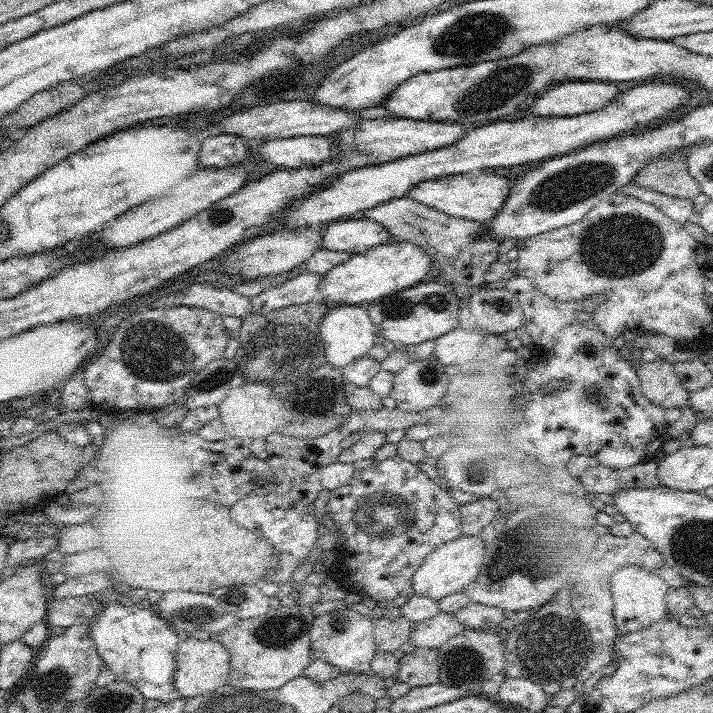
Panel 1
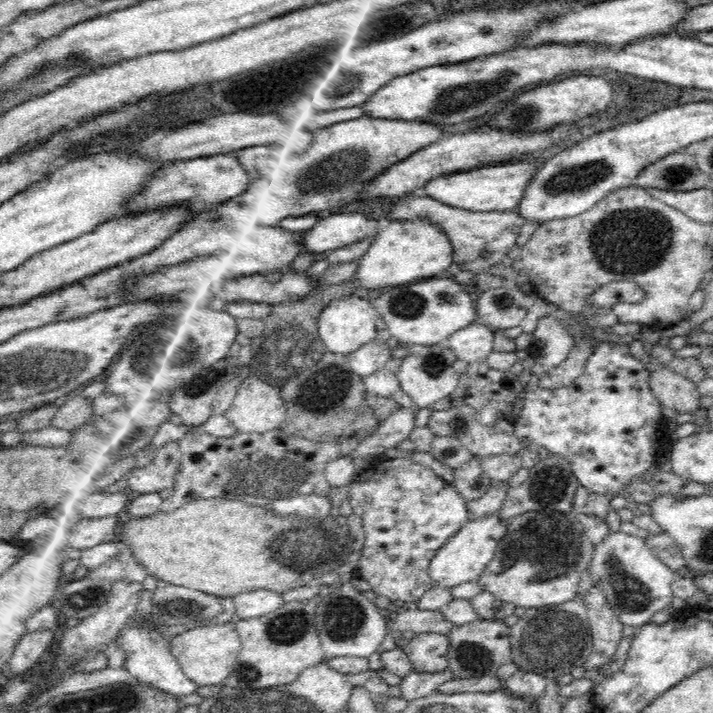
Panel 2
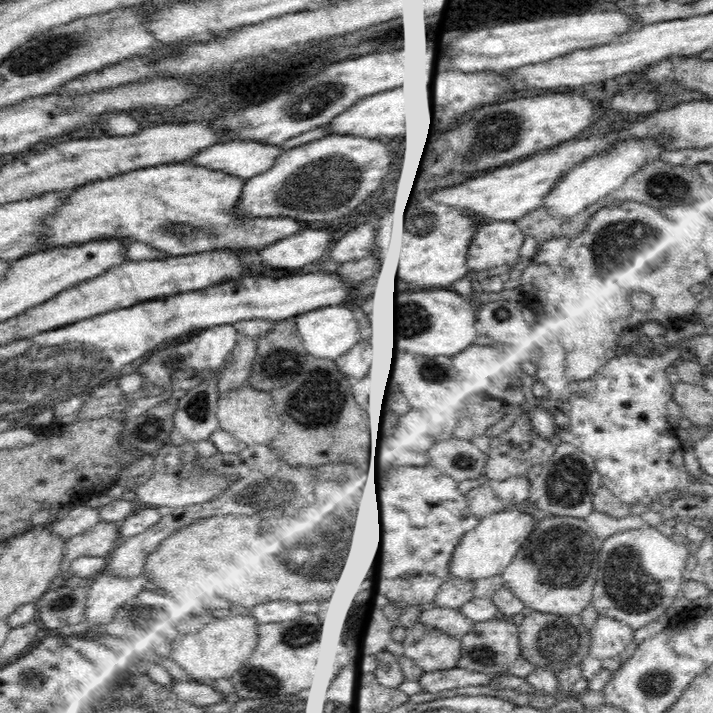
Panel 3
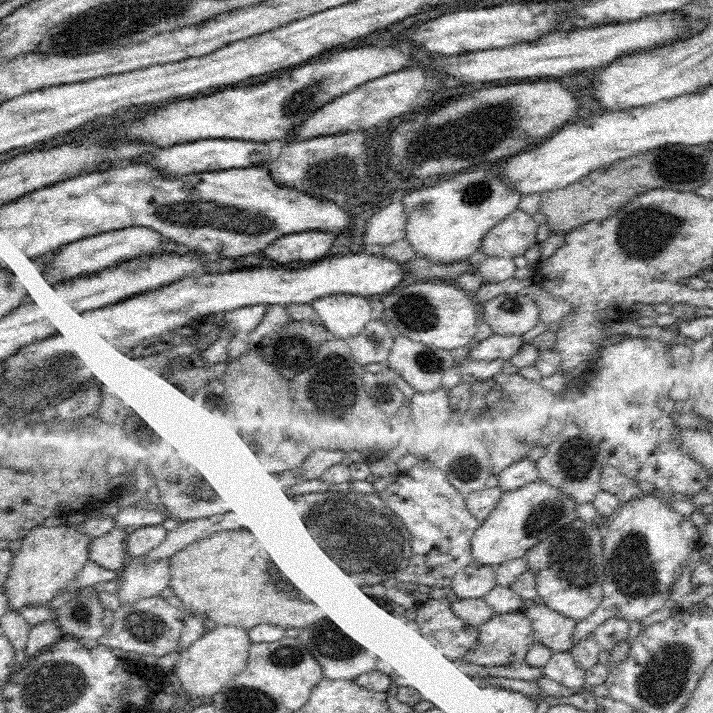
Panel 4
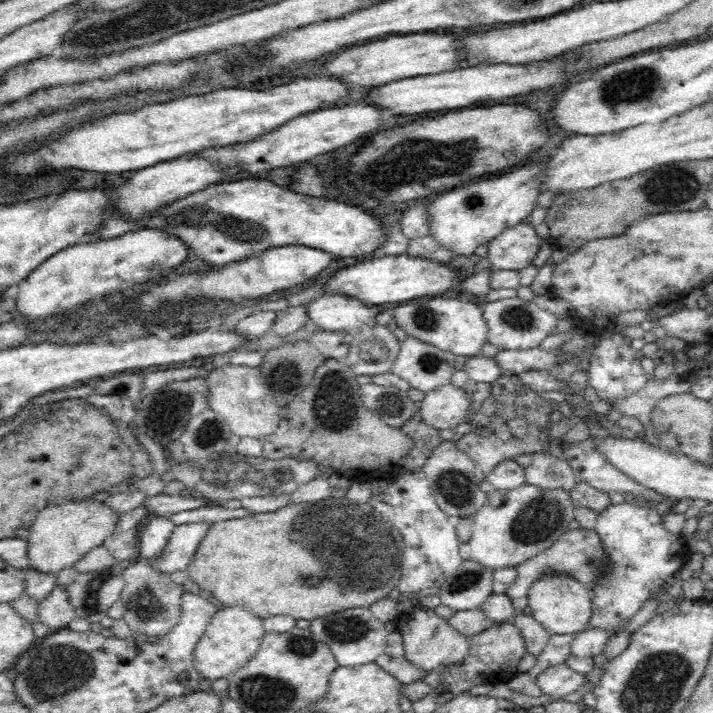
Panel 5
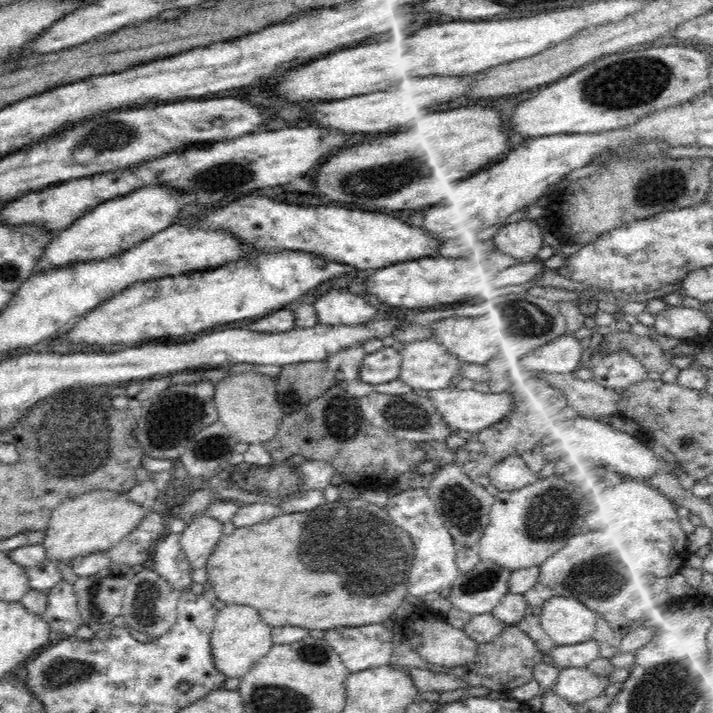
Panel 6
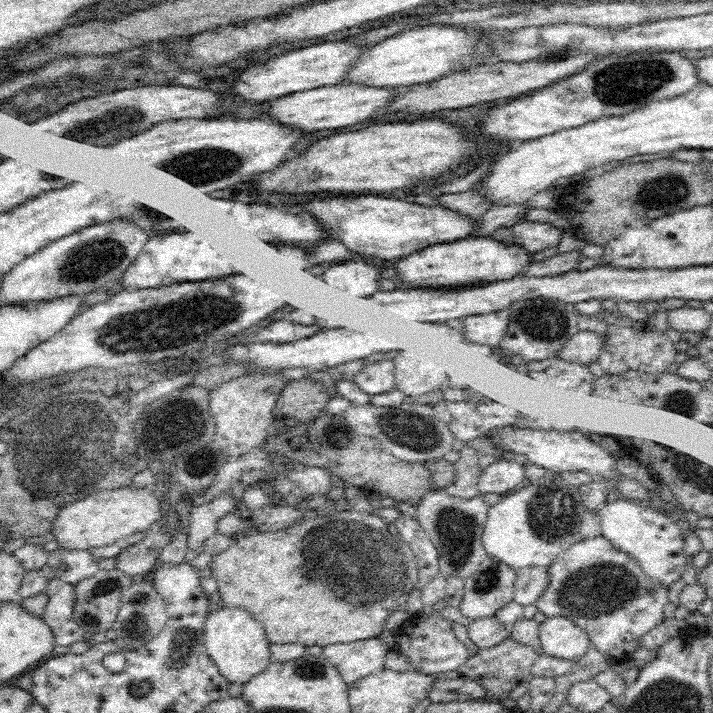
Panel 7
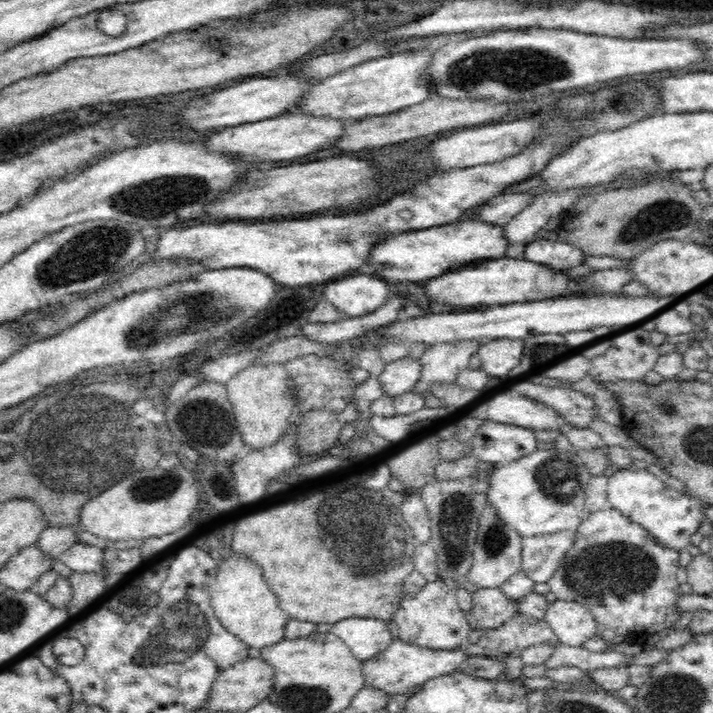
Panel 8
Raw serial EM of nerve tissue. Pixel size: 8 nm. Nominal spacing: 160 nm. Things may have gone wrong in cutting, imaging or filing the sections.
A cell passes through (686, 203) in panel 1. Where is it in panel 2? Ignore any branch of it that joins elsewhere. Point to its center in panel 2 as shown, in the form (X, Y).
(699, 205)

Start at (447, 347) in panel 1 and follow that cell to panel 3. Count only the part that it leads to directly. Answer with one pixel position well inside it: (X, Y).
(472, 367)

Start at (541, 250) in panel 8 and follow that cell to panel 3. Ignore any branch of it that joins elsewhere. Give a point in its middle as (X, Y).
(494, 245)

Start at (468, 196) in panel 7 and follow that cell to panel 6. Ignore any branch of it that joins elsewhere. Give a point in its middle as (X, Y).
(442, 221)

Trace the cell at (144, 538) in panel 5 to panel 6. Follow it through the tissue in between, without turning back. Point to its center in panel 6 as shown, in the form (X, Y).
(122, 693)

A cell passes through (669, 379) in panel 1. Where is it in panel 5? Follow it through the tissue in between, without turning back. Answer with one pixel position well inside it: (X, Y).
(686, 424)

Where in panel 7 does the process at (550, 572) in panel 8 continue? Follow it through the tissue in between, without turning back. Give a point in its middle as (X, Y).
(530, 583)

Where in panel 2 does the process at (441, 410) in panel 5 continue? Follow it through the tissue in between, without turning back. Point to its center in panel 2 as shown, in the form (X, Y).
(397, 428)

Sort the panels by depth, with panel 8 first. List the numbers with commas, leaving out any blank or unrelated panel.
8, 7, 6, 5, 4, 3, 2, 1

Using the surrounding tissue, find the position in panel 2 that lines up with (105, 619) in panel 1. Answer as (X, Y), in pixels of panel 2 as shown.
(108, 613)

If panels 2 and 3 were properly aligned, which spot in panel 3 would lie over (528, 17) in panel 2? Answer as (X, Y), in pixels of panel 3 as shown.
(517, 27)

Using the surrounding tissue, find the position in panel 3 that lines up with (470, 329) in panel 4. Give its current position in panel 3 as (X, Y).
(473, 339)

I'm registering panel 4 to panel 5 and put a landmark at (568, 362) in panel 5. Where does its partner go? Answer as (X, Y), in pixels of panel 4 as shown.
(576, 346)

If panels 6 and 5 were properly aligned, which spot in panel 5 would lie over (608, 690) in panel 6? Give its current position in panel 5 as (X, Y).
(605, 684)

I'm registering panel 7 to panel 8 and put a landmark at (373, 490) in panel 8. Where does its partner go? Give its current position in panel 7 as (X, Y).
(377, 525)

